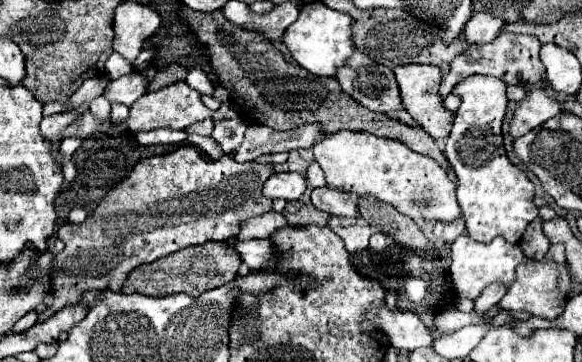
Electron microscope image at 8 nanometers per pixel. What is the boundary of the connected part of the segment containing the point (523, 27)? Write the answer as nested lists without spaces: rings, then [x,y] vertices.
[[[511,22],[511,24],[503,24],[503,28],[499,30],[499,34],[505,34],[505,32],[511,32],[511,34],[535,34],[535,24],[531,22]]]

